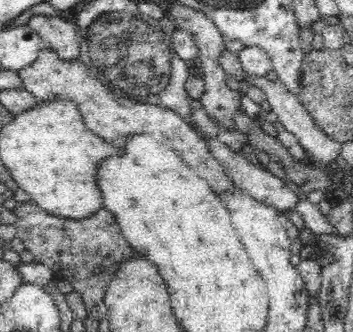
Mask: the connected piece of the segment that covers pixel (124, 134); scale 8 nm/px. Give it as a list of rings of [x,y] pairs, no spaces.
[[[44,46],[38,52],[38,58],[32,64],[18,70],[22,80],[22,88],[33,94],[39,101],[60,97],[72,101],[81,112],[86,126],[96,137],[103,138],[119,152],[124,152],[126,142],[136,134],[146,134],[154,137],[160,145],[165,145],[176,152],[192,170],[205,178],[210,188],[217,194],[224,194],[238,188],[233,178],[218,162],[212,151],[208,151],[208,141],[202,137],[194,126],[178,113],[159,105],[139,103],[137,99],[110,90],[102,81],[90,73],[89,66],[78,56],[76,60],[60,60],[60,57],[49,47]]]

